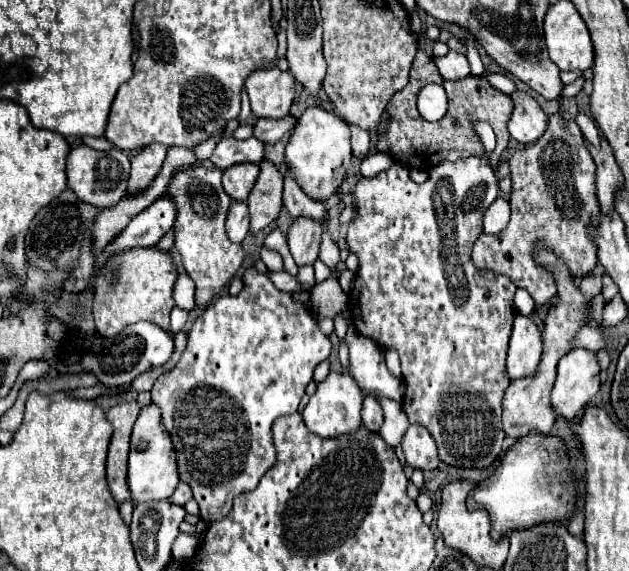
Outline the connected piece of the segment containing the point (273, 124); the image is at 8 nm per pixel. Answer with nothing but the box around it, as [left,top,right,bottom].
[255,115,295,145]

